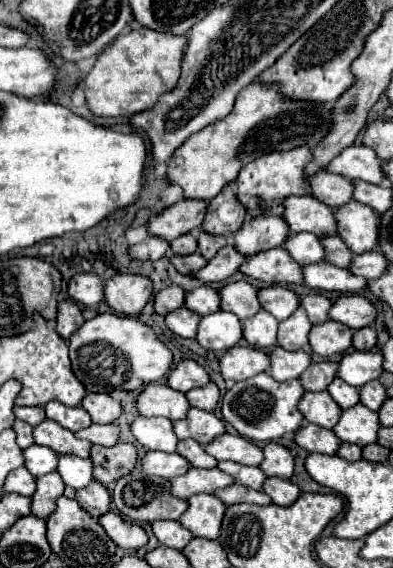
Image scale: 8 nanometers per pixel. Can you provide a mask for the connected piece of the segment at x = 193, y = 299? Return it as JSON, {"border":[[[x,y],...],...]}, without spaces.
{"border":[[[202,285],[202,287],[196,287],[190,293],[186,293],[184,305],[198,315],[210,315],[220,309],[220,297],[218,297],[216,289]]]}

